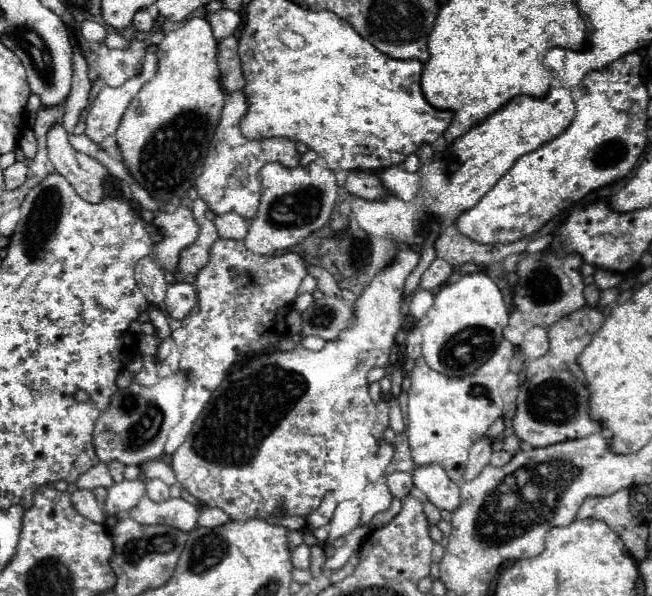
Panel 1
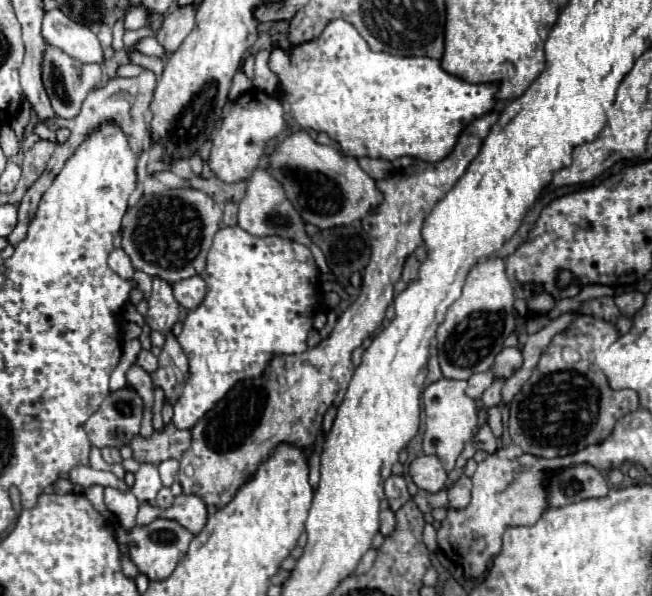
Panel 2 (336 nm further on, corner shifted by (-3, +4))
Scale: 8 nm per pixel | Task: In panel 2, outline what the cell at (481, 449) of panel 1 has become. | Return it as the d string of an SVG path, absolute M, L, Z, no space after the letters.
M461 476L457 484L449 490L449 506L459 510L465 508L471 500L471 480L467 476Z

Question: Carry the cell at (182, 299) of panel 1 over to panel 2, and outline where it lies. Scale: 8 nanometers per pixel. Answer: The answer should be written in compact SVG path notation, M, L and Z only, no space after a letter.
M193 276L193 278L179 280L177 284L173 284L173 296L175 296L175 300L183 308L187 308L187 310L197 308L203 302L205 294L207 294L207 286L205 286L201 276Z

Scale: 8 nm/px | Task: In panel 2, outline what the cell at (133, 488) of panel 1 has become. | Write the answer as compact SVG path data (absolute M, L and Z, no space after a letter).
M141 464L139 472L135 472L135 486L131 492L139 502L149 502L161 490L161 478L155 464Z

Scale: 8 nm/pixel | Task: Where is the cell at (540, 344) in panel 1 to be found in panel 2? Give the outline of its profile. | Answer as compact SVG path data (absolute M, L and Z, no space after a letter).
M503 348L497 356L495 356L495 364L491 368L493 378L509 378L517 368L521 368L523 364L523 356L519 348Z

